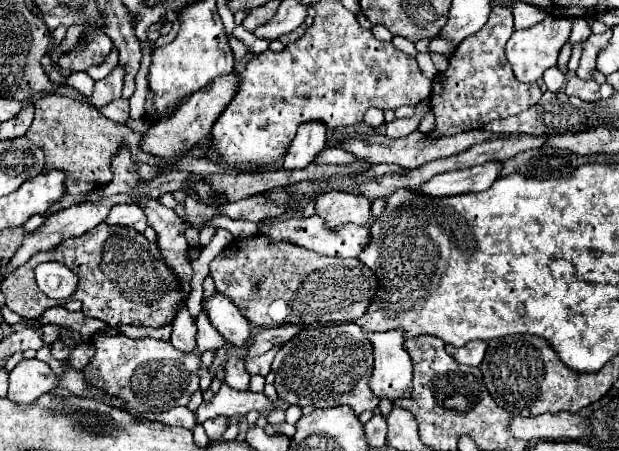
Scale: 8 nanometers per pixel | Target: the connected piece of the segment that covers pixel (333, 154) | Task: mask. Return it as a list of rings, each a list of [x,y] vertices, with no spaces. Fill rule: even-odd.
[[[340,147],[324,149],[324,151],[314,159],[314,163],[332,163],[332,165],[344,165],[344,163],[356,163],[356,161],[362,161],[362,159],[356,159],[356,155],[340,149]]]

